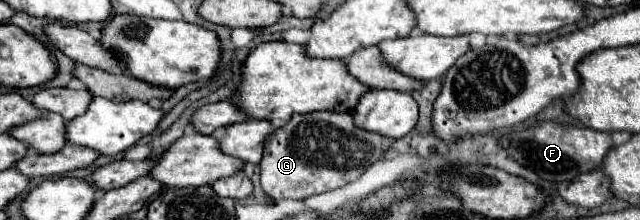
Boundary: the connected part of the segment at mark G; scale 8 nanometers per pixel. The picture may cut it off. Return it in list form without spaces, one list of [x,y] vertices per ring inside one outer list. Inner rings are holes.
[[[309,112],[295,114],[291,120],[265,138],[261,158],[261,188],[273,198],[303,200],[313,194],[329,192],[357,180],[365,168],[383,158],[381,136],[363,132],[351,124],[349,114]]]

